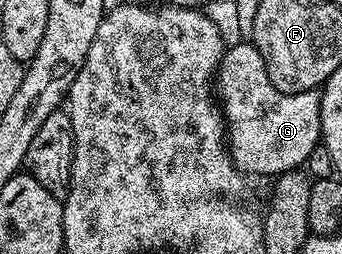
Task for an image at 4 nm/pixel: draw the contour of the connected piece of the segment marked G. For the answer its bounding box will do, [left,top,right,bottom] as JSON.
[217,42,321,177]

